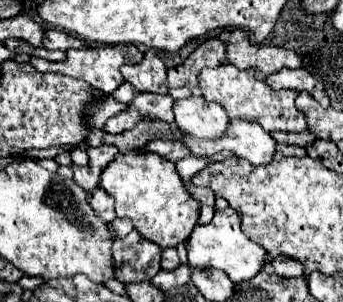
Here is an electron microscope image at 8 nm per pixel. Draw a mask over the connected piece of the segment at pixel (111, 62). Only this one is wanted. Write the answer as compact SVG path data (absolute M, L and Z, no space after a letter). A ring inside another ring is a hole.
M101 45L101 47L89 47L89 49L69 49L67 59L59 61L59 63L49 63L45 59L31 57L31 65L41 73L61 73L61 75L69 75L73 79L83 79L91 87L97 87L105 95L111 95L119 85L125 83L125 79L121 77L121 71L119 71L121 65L139 63L141 59L143 59L143 53L135 45L105 45L105 47Z

